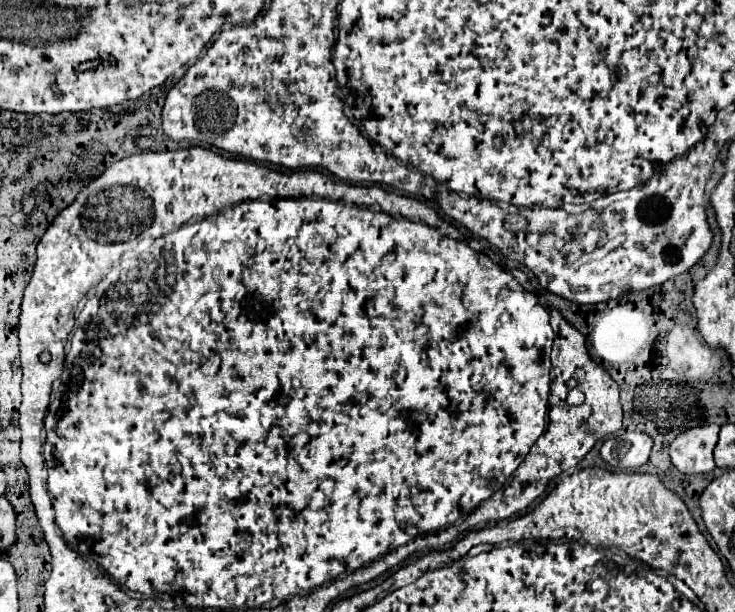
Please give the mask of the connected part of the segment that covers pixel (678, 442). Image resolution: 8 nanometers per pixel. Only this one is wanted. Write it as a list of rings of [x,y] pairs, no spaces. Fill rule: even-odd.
[[[703,424],[679,434],[669,446],[673,466],[683,474],[701,474],[715,468],[713,448],[717,444],[717,424]]]

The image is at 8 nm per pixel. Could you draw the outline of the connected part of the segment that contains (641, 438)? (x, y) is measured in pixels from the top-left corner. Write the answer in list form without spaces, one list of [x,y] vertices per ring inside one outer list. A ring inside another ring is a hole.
[[[623,432],[609,436],[601,446],[601,458],[613,470],[635,470],[649,460],[653,440],[643,432]]]

